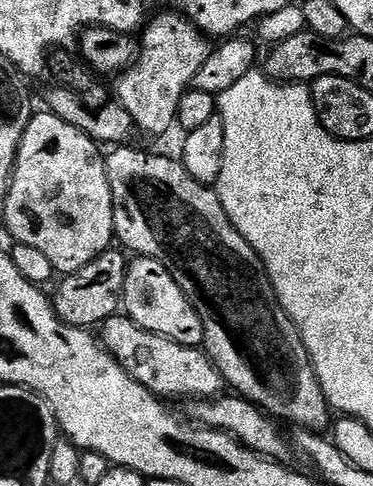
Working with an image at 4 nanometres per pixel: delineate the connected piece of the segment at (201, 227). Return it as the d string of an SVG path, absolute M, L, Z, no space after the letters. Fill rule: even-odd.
M114 148L113 154L105 157L107 179L111 183L116 240L122 241L120 244L130 254L150 257L167 267L175 283L179 283L195 307L199 319L203 319L203 348L234 394L253 402L278 422L286 421L297 429L328 430L331 425L329 400L323 395L323 387L307 355L307 347L303 347L303 339L295 323L287 311L283 311L273 284L269 282L269 276L251 243L247 243L247 239L243 239L231 223L216 188L196 181L180 160L173 158L172 161L169 157L156 157L153 153L140 153L129 148Z

